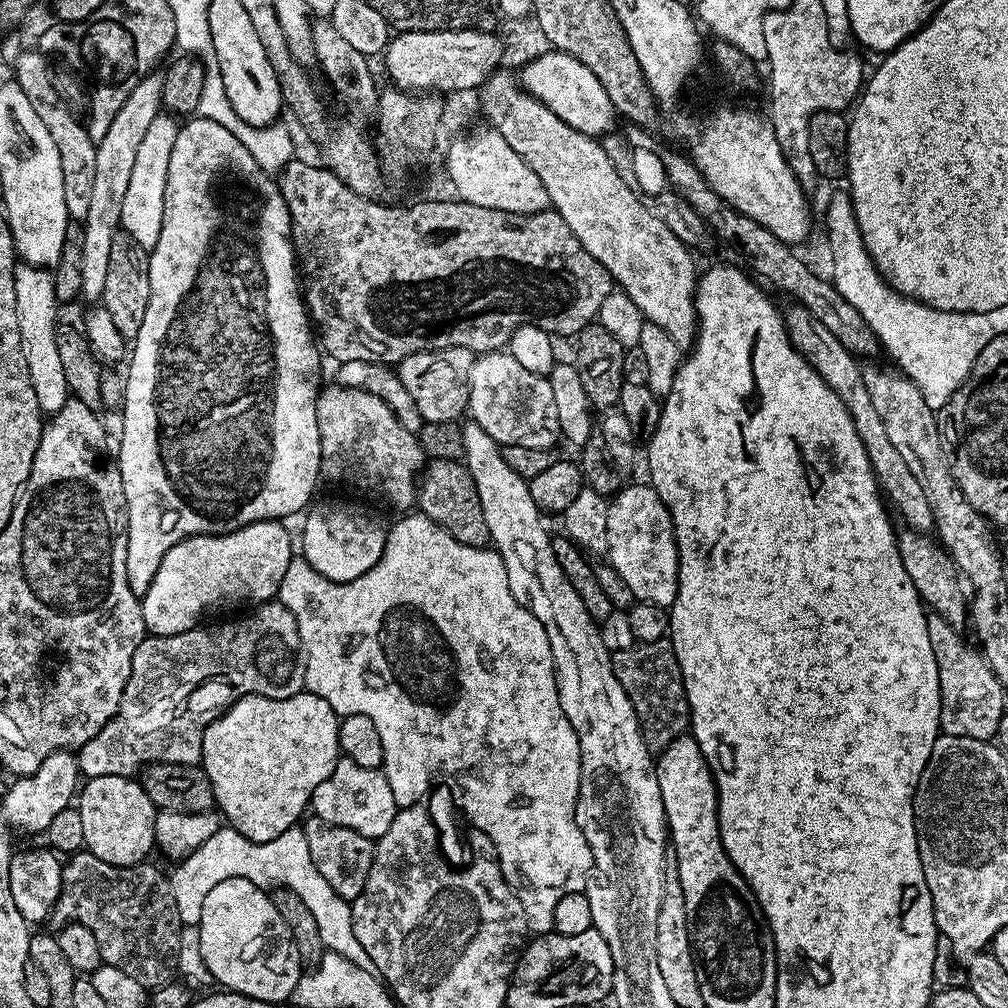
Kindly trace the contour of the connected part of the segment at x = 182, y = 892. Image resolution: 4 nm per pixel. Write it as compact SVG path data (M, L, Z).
M296 825L284 831L278 838L270 842L254 843L233 828L221 826L197 850L179 861L170 872L169 880L178 908L179 918L185 927L197 927L202 918L203 903L206 895L229 878L246 878L265 890L278 887L288 888L306 903L314 920L318 924L319 936L327 951L342 954L344 958L361 967L367 972L377 973L377 967L370 956L358 943L354 935L353 914L351 903L338 896L326 878L318 873L317 867L310 858L310 848L307 845L303 827Z

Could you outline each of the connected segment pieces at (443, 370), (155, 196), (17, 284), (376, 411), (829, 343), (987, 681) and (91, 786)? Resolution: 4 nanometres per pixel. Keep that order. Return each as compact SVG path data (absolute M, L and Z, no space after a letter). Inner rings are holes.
M462 346L453 348L439 348L433 352L419 352L410 354L398 365L398 375L402 386L406 388L406 394L414 400L414 406L418 406L421 421L430 423L446 423L448 421L459 421L460 415L468 412L468 383L470 382L470 370L474 354Z
M161 114L150 122L146 138L138 146L138 158L130 174L130 187L126 189L126 199L122 202L122 228L130 233L143 248L156 247L158 234L162 234L164 217L164 191L166 190L166 170L170 170L170 150L174 150L174 138L178 138L180 124L172 114Z
M17 263L14 270L14 302L18 302L18 334L22 334L22 354L26 354L26 366L30 370L30 382L34 382L38 406L45 414L62 410L64 403L70 399L70 393L58 352L58 303L53 273L47 268L36 268L33 264Z
M331 387L316 398L321 477L381 496L392 508L411 509L408 507L416 504L418 477L426 464L419 435L406 430L382 398L361 388Z
M801 306L792 307L794 308L789 312L783 313L784 325L788 328L788 341L802 354L802 358L806 358L806 362L810 362L810 366L824 379L826 386L830 386L830 390L834 390L834 394L842 398L850 418L854 418L854 426L862 438L862 446L866 446L866 454L870 458L872 471L876 473L881 493L890 502L892 499L909 529L921 534L927 533L933 527L930 502L926 502L926 494L922 494L918 478L914 478L910 466L906 466L902 454L898 454L898 449L890 442L886 426L882 426L882 418L878 418L878 410L874 410L874 402L870 402L870 390L866 390L861 361L848 352L846 346L842 346L842 342L838 342L838 338L834 338L834 334L830 334L830 330L826 330L826 326L822 326L822 322L818 322L818 318L810 314L810 310Z
M932 614L928 618L930 630L930 646L934 646L934 658L938 662L938 686L940 687L940 730L945 736L958 738L974 738L991 741L999 733L1000 720L1006 714L1004 696L1006 689L998 682L998 678L990 670L983 655L976 652L960 637L961 629L946 618Z
M96 776L85 779L78 792L78 807L82 814L82 834L84 848L115 867L131 868L149 859L148 851L153 851L156 843L157 807L150 802L150 794L140 785L139 779L132 776Z

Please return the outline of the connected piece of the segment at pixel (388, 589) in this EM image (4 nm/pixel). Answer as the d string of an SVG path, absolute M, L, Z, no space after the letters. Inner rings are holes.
M412 514L401 515L404 517L388 528L384 553L376 565L350 582L336 584L328 580L315 572L303 558L294 558L290 566L286 566L286 578L282 578L280 583L278 600L288 607L298 626L303 652L307 657L304 687L318 694L318 698L326 698L337 716L343 718L350 714L366 714L366 718L378 726L383 750L381 767L393 791L397 809L415 807L424 790L435 787L436 783L443 783L446 774L454 774L452 787L458 792L458 800L468 803L465 816L486 829L490 839L496 840L510 886L516 892L518 902L522 902L522 910L526 910L529 933L551 933L554 906L558 906L566 894L583 892L593 859L583 830L575 822L576 799L579 797L580 743L574 726L570 726L570 718L566 718L560 705L560 692L556 688L556 661L552 658L550 638L546 638L542 622L538 622L532 611L510 590L506 566L499 552L491 547L466 546L423 514L408 515Z

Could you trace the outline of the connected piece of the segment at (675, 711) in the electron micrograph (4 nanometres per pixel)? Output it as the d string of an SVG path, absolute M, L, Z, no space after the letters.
M667 639L658 642L628 642L625 648L611 653L612 669L634 706L634 714L640 723L640 733L649 752L659 754L674 742L674 738L685 735L690 728L688 699L684 689L682 670Z

